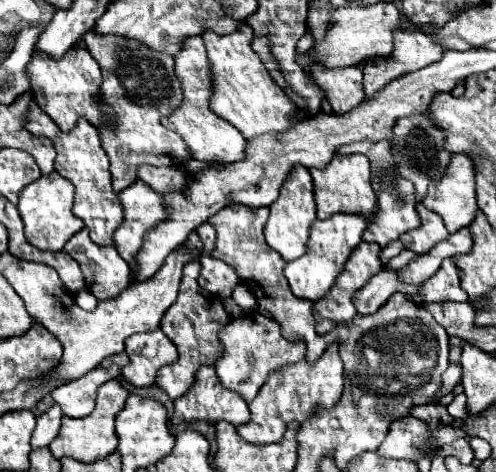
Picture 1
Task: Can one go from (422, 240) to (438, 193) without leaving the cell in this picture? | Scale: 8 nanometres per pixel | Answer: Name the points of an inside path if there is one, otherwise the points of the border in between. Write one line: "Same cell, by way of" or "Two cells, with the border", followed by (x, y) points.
Two cells, with the border (422, 201), (427, 209), (441, 216), (442, 222), (444, 222), (450, 234)

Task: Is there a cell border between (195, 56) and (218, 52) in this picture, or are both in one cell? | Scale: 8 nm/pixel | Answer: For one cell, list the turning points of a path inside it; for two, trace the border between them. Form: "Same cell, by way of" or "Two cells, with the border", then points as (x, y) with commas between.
Two cells, with the border (202, 36), (209, 58), (210, 78), (213, 82), (209, 107), (213, 110), (214, 114), (232, 123), (238, 130)

